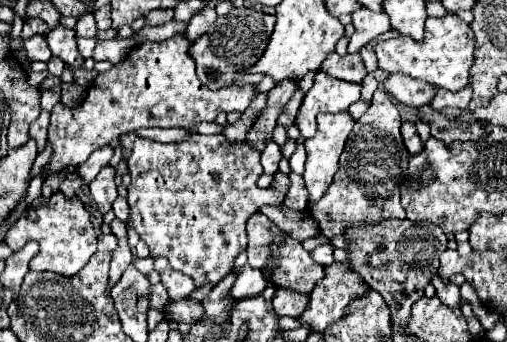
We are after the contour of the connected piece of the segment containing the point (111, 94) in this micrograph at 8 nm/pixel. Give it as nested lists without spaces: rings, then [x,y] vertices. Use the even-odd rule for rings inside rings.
[[[183,33],[173,35],[163,43],[143,43],[131,49],[131,53],[111,71],[99,73],[93,85],[87,89],[83,105],[69,109],[57,103],[51,111],[49,143],[53,143],[53,155],[49,159],[49,175],[69,165],[81,165],[87,157],[117,139],[123,133],[137,131],[139,127],[191,127],[203,121],[215,121],[223,111],[243,113],[255,97],[253,85],[231,85],[219,91],[211,91],[199,83],[195,63],[189,57],[191,43]]]

